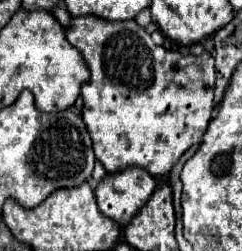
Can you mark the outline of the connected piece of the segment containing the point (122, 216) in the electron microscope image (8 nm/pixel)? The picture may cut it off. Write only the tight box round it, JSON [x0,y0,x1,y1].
[94,167,158,227]

